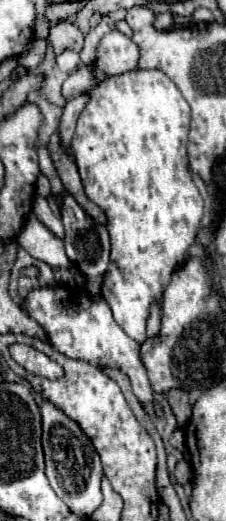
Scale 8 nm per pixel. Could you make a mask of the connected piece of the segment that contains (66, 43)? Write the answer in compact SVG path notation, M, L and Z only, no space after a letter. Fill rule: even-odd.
M62 20L62 22L54 24L54 26L50 26L48 44L54 48L56 54L60 54L64 50L80 52L82 44L84 44L84 34L80 32L80 28L74 22Z

